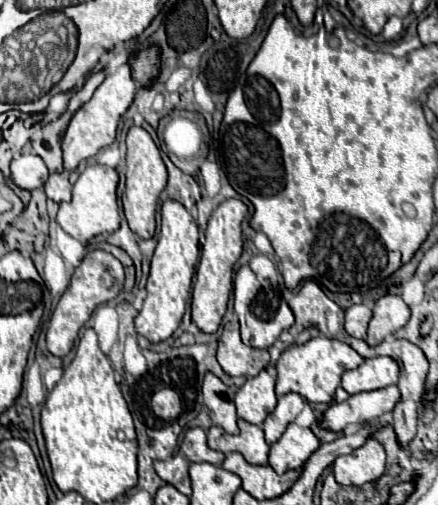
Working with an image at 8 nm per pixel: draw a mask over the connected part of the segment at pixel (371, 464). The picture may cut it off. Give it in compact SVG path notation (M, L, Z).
M370 439L370 443L364 443L358 447L358 451L350 455L342 455L334 461L334 477L340 485L366 485L376 481L384 475L384 463L386 463L386 451L376 441Z

